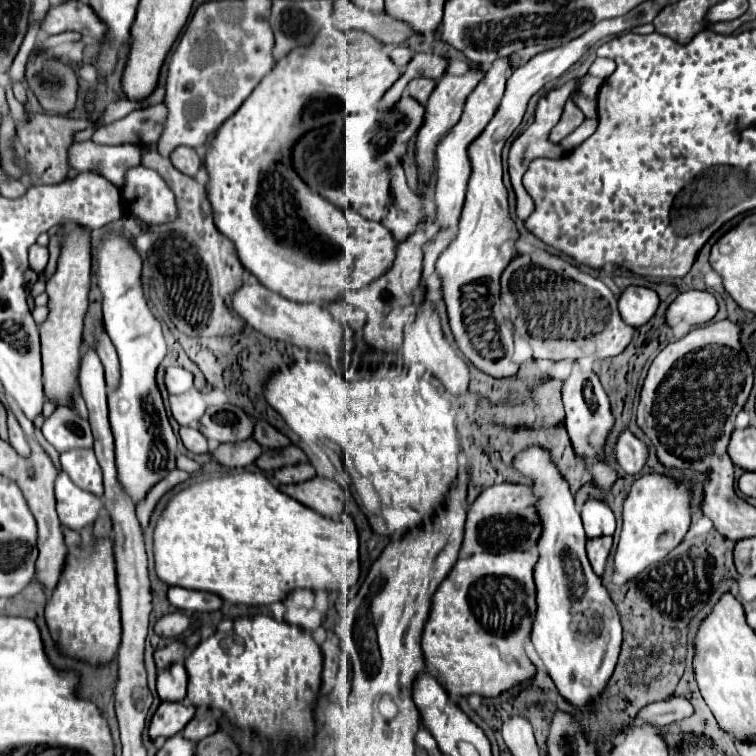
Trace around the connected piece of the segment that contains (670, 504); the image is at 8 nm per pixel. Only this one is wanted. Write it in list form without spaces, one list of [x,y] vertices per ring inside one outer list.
[[[646,474],[638,478],[626,500],[622,512],[622,532],[614,552],[614,572],[632,580],[650,564],[660,562],[668,552],[672,552],[690,526],[690,498],[686,484],[672,484],[666,476]]]

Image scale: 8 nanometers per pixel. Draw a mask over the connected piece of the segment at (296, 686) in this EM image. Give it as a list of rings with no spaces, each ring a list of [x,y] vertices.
[[[242,616],[234,620],[230,632],[216,632],[188,652],[186,656],[186,672],[188,672],[188,700],[194,706],[210,706],[222,710],[230,722],[236,726],[246,726],[256,730],[258,734],[284,740],[296,738],[298,742],[310,738],[314,734],[314,718],[312,706],[320,688],[322,674],[322,652],[314,642],[312,632],[288,624],[284,620],[274,620],[272,616]]]

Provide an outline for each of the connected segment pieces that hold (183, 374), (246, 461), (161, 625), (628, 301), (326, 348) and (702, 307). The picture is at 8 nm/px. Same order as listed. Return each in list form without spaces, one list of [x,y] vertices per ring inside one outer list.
[[[166,368],[166,386],[170,394],[184,394],[194,386],[194,376],[186,368]]]
[[[252,438],[252,440],[244,440],[244,444],[220,444],[216,450],[212,450],[212,456],[224,466],[244,468],[254,464],[262,452],[264,452],[262,446]]]
[[[174,612],[174,614],[168,614],[156,622],[156,634],[164,636],[164,638],[176,638],[188,628],[188,624],[190,624],[188,616]]]
[[[628,286],[618,298],[618,310],[622,320],[634,328],[646,324],[654,316],[658,304],[658,294],[644,286]]]
[[[258,280],[242,282],[242,286],[232,294],[232,308],[234,312],[246,320],[248,326],[256,328],[264,336],[270,336],[274,340],[292,342],[298,346],[304,346],[308,350],[322,350],[326,354],[344,356],[344,334],[340,322],[336,322],[320,304],[302,304],[292,302],[288,298],[282,298],[280,294],[268,290]]]
[[[688,290],[674,298],[666,310],[666,324],[674,328],[678,322],[702,326],[714,318],[718,310],[716,298],[704,290]]]

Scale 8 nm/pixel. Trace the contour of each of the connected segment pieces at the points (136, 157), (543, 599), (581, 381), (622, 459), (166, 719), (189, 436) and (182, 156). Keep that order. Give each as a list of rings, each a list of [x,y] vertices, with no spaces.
[[[74,142],[68,148],[68,168],[80,172],[98,172],[120,188],[124,184],[124,168],[140,164],[140,148],[136,144],[98,146],[94,142]]]
[[[532,444],[514,456],[512,468],[532,480],[530,488],[536,494],[534,508],[542,526],[536,542],[538,560],[534,564],[536,616],[532,622],[532,644],[558,692],[572,704],[582,706],[598,696],[608,676],[612,676],[622,640],[620,618],[586,558],[586,534],[580,512],[576,510],[570,486],[554,464],[552,454],[544,446]]]
[[[574,362],[572,372],[562,382],[562,400],[564,400],[564,408],[566,408],[566,428],[568,428],[576,454],[582,458],[596,458],[604,444],[606,434],[610,432],[610,428],[614,424],[614,418],[610,414],[610,402],[598,380],[598,374],[590,368]]]
[[[624,430],[614,448],[612,448],[612,458],[616,464],[626,472],[626,474],[638,474],[642,466],[646,464],[648,458],[648,448],[644,442],[640,442],[632,432]]]
[[[162,702],[150,722],[150,736],[156,740],[160,736],[168,738],[176,732],[182,732],[182,728],[192,720],[196,708],[188,702]]]
[[[192,426],[180,428],[180,436],[182,436],[184,446],[186,446],[190,452],[194,452],[194,454],[204,454],[204,452],[208,452],[208,440],[206,440],[206,436],[204,436],[198,428],[192,428]]]
[[[188,146],[176,148],[176,150],[170,154],[170,160],[172,160],[172,164],[174,164],[182,174],[192,176],[192,178],[198,174],[198,170],[200,170],[200,166],[202,166],[202,160],[200,160],[200,156],[196,154],[196,150],[194,150],[194,148],[188,148]]]

